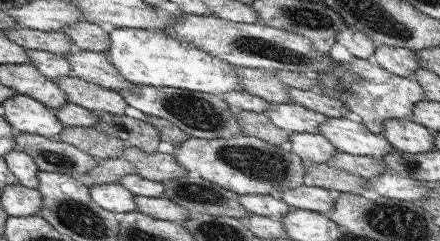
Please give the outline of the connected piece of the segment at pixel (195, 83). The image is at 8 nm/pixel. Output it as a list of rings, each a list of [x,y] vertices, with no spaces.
[[[116,28],[108,34],[108,39],[109,49],[104,54],[132,84],[177,88],[216,96],[243,89],[234,66],[203,50],[195,49],[191,43],[165,37],[163,33],[155,33],[154,30],[132,28]]]

